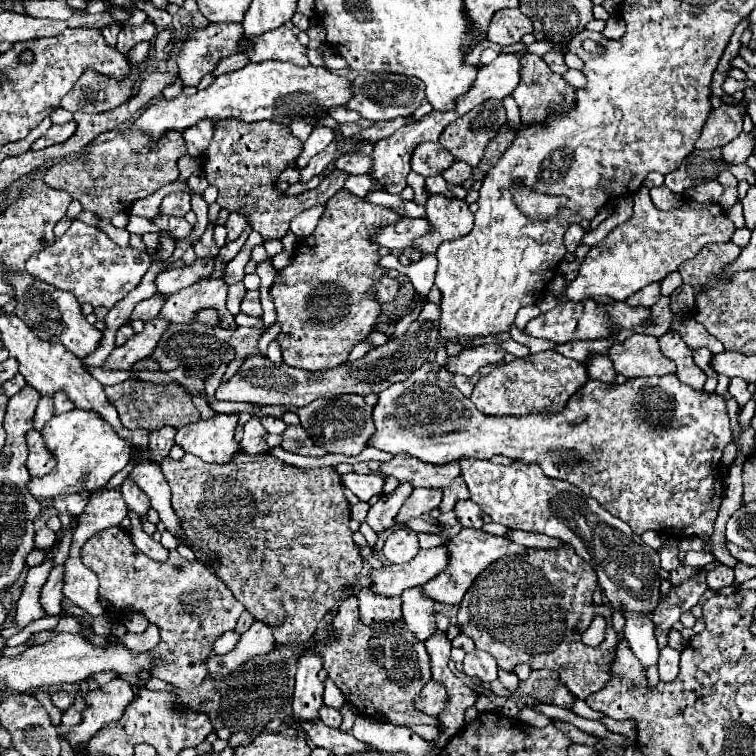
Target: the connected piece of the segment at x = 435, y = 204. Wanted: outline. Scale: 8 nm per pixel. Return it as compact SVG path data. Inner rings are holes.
M432 194L428 198L426 218L432 226L432 234L416 240L416 248L420 252L434 254L442 242L462 238L474 226L474 214L468 210L468 202L446 198L444 194Z

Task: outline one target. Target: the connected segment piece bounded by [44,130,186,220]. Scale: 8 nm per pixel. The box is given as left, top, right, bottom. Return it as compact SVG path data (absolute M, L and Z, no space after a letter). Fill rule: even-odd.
M126 130L92 146L92 150L84 154L56 162L46 172L44 182L50 188L68 192L84 210L96 214L100 220L112 220L112 216L128 212L136 200L174 182L178 178L178 158L184 154L186 146L182 134L176 130L166 132L158 142L150 140L142 130Z

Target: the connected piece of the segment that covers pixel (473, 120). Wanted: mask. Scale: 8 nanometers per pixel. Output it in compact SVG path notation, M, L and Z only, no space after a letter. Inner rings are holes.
M484 102L484 106L476 106L456 122L448 124L440 136L440 144L454 156L454 160L466 162L470 166L476 166L484 154L484 146L496 136L498 128L506 122L506 110L502 102Z

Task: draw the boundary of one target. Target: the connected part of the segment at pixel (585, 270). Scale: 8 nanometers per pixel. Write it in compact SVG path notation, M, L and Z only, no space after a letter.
M642 186L636 194L634 194L634 214L628 222L616 226L598 246L592 246L590 252L586 254L584 262L580 264L578 276L568 284L566 288L566 298L570 302L584 302L592 296L608 296L612 300L626 300L632 294L636 294L638 290L642 290L644 286L648 286L650 282L656 280L664 280L670 272L678 270L678 266L682 266L686 260L692 260L706 244L718 244L718 242L728 242L730 236L734 234L734 224L728 220L724 208L716 202L694 202L694 200L686 200L680 208L674 210L658 210L650 196L648 196L648 188Z

